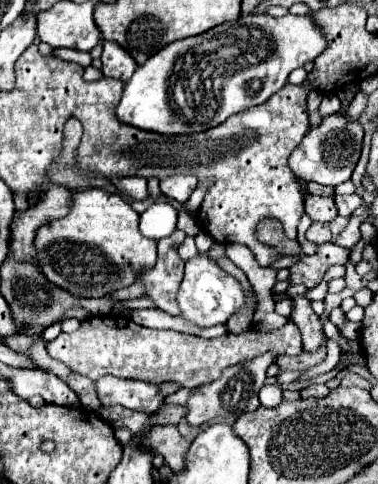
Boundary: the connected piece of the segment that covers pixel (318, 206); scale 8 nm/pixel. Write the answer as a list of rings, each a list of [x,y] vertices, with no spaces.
[[[306,197],[306,213],[312,217],[312,221],[320,223],[330,223],[336,219],[336,203],[334,197]]]

